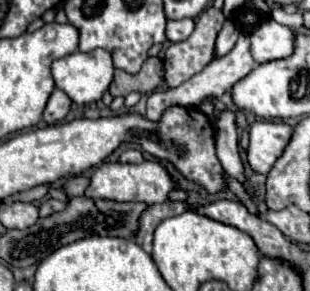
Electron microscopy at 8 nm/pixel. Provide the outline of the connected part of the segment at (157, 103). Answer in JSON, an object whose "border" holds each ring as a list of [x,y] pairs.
{"border":[[[241,30],[235,48],[233,48],[229,54],[211,60],[211,62],[203,68],[203,72],[191,76],[191,80],[183,82],[179,88],[169,88],[169,90],[157,90],[157,92],[153,92],[153,94],[149,96],[149,100],[147,100],[147,120],[159,122],[161,116],[163,116],[163,112],[165,112],[167,108],[171,108],[171,106],[181,106],[181,104],[183,104],[185,108],[197,108],[207,96],[221,96],[223,92],[231,90],[231,86],[233,86],[235,82],[239,82],[241,78],[245,78],[255,66],[257,66],[257,62],[253,60],[251,50],[249,50],[249,34],[247,34],[245,30]]]}

